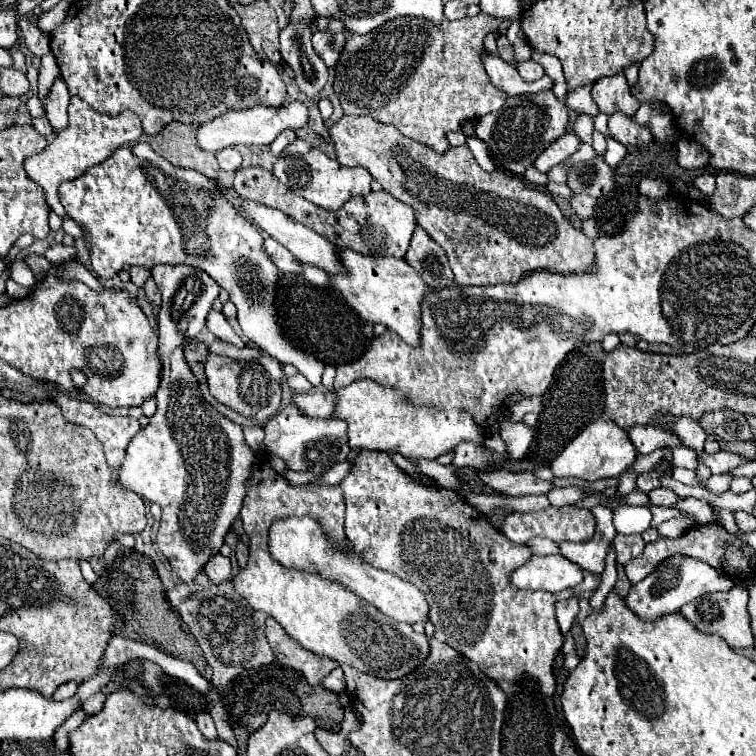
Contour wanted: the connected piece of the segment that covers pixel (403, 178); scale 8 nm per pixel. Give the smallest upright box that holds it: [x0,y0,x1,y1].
[329,116,593,286]

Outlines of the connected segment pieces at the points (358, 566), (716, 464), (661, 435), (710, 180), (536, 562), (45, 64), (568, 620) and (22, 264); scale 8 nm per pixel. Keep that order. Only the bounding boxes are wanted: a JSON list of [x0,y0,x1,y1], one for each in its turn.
[[267,516,429,624],[703,452,749,474],[627,426,681,454],[695,174,715,196],[511,556,583,592],[38,54,60,100],[557,598,579,634],[9,260,36,286]]

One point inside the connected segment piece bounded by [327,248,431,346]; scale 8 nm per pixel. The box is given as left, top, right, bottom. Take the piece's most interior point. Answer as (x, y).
(383, 289)

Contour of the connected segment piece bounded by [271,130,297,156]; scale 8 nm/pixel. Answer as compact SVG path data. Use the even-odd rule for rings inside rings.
M285 130L285 132L281 132L281 134L279 134L279 138L271 144L271 152L273 152L275 156L279 156L279 154L281 154L281 150L283 150L287 144L291 144L295 138L297 138L297 134L295 134L293 130Z

